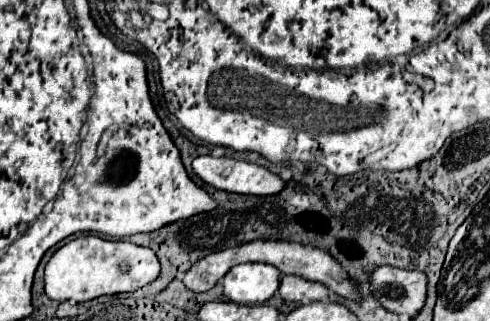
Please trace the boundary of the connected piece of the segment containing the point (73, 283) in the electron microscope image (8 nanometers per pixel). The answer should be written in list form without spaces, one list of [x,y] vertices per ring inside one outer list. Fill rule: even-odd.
[[[86,236],[86,238],[76,238],[58,248],[52,258],[46,264],[44,270],[44,282],[46,282],[46,294],[52,300],[70,300],[74,298],[76,302],[86,302],[104,294],[118,294],[118,292],[132,292],[138,290],[146,284],[150,284],[156,276],[160,274],[160,264],[156,254],[150,248],[142,248],[130,242],[110,242],[102,240],[98,236]]]

